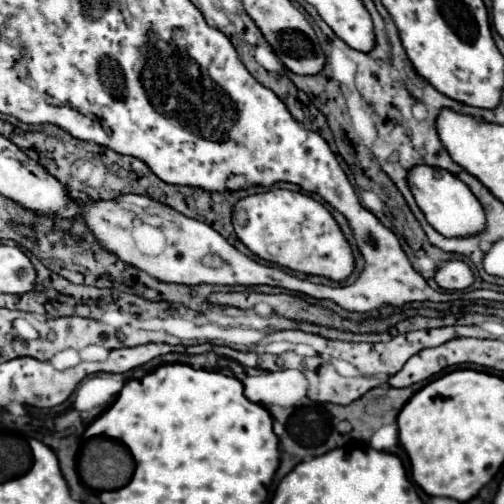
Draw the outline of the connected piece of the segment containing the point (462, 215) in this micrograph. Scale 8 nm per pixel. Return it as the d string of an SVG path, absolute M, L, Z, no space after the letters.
M420 164L420 166L412 168L408 182L410 182L410 190L412 190L420 210L424 212L428 224L434 230L438 230L442 236L446 236L446 238L468 238L468 236L476 236L476 234L484 232L486 216L484 216L482 204L470 192L470 188L464 182L460 182L454 174L448 174L446 170L436 170L432 166Z

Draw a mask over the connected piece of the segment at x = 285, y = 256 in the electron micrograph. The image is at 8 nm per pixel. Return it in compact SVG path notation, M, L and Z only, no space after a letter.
M270 190L238 200L232 216L236 236L266 262L344 282L354 272L354 254L334 216L310 196L292 190Z

